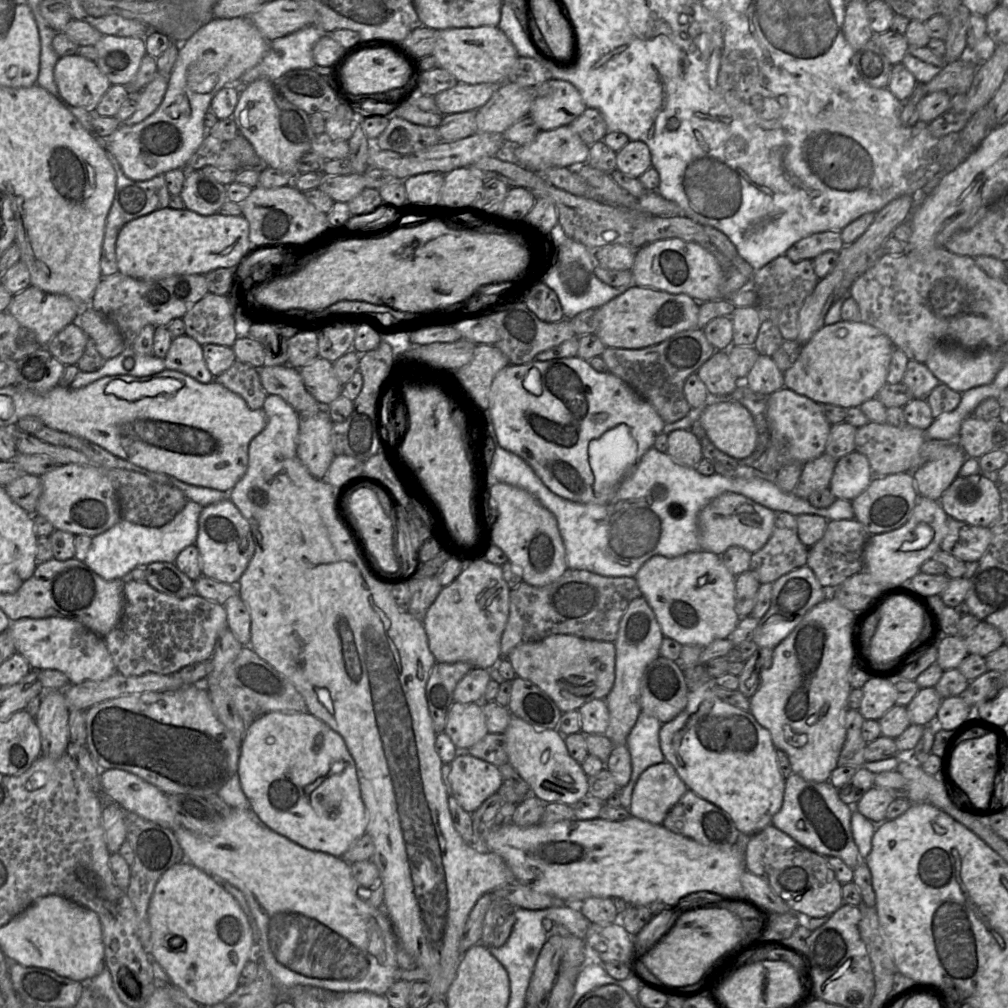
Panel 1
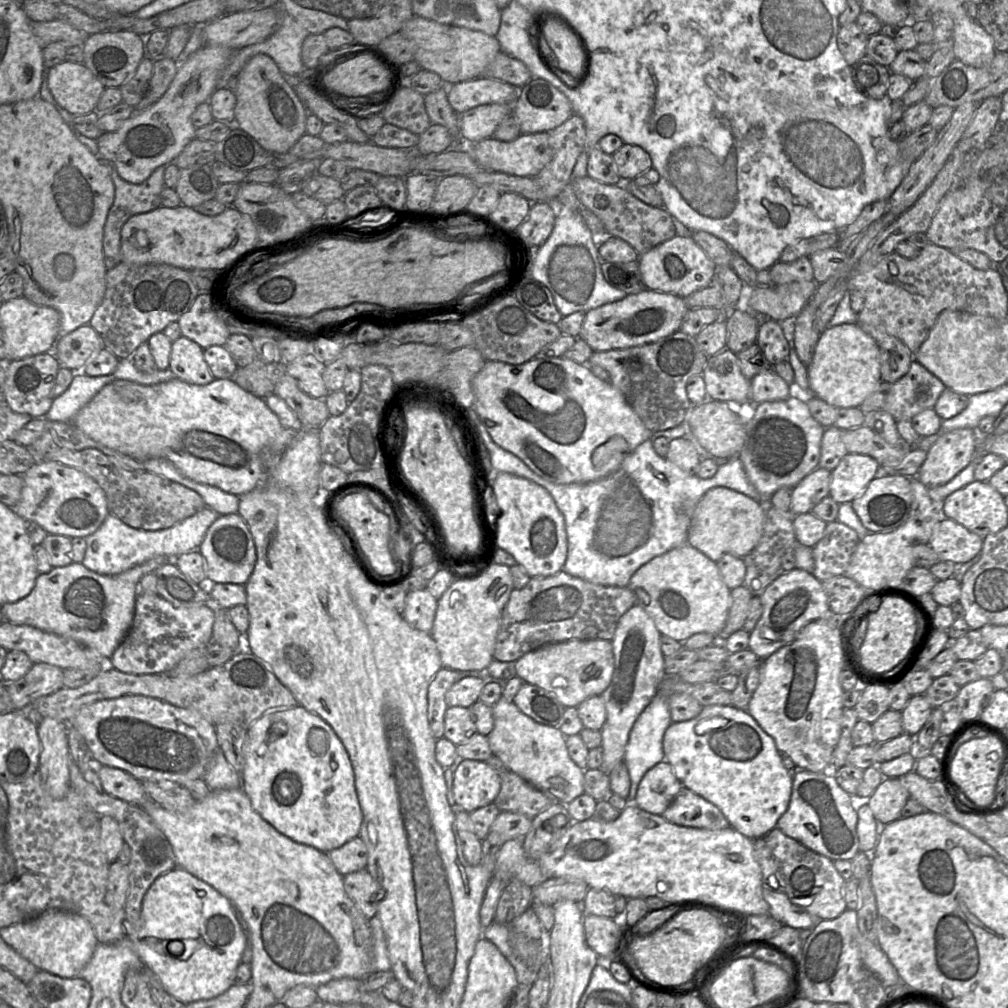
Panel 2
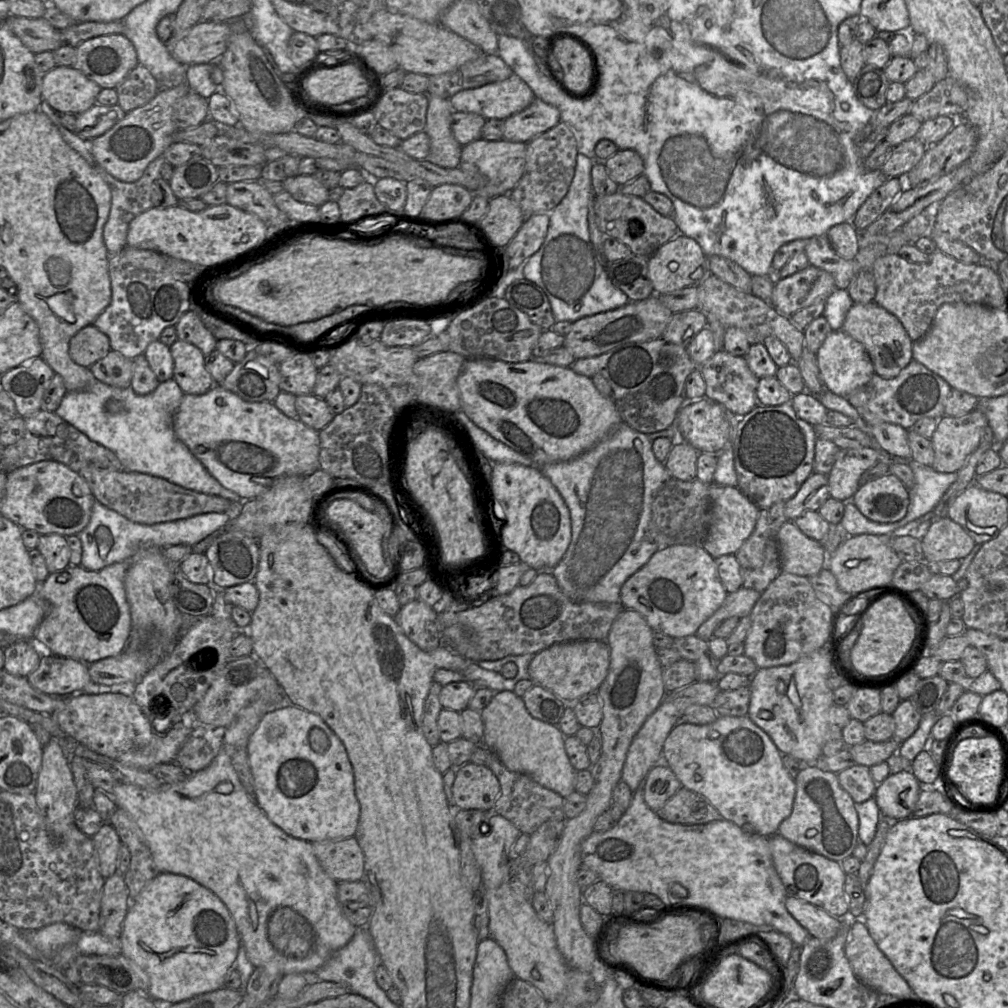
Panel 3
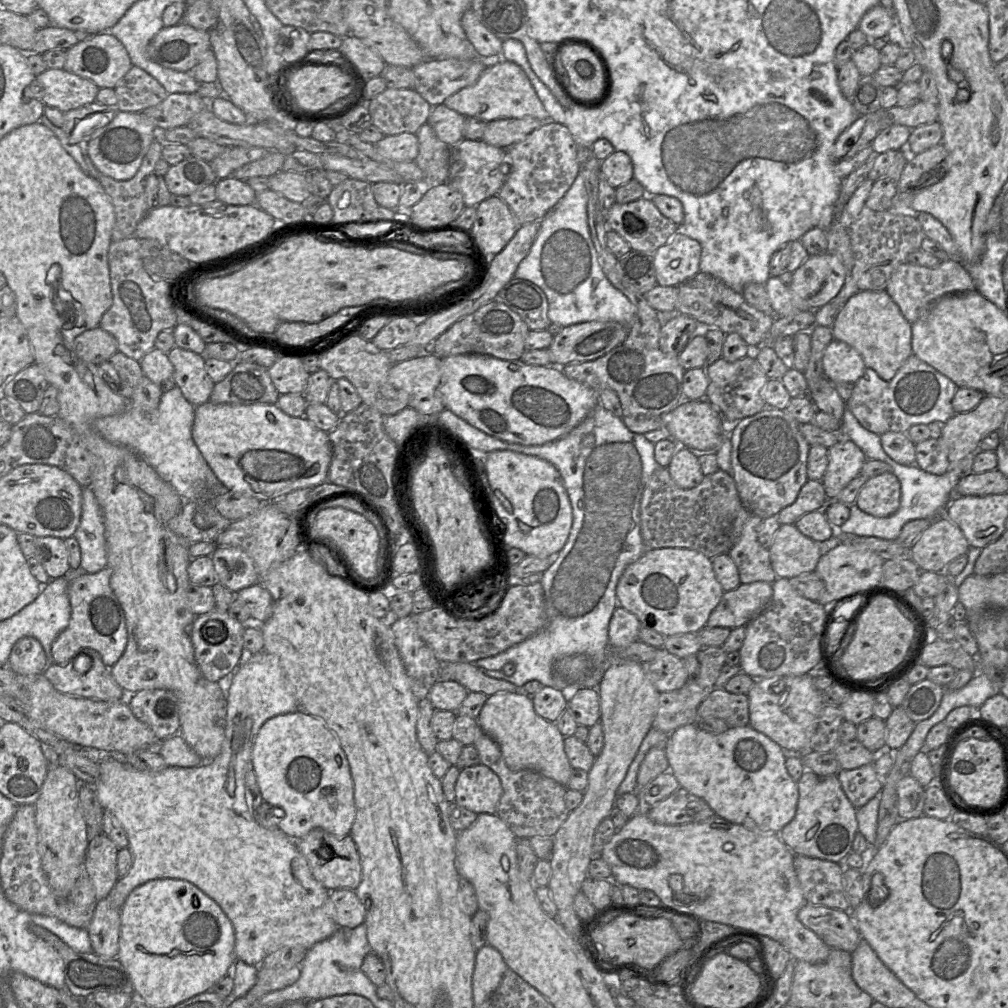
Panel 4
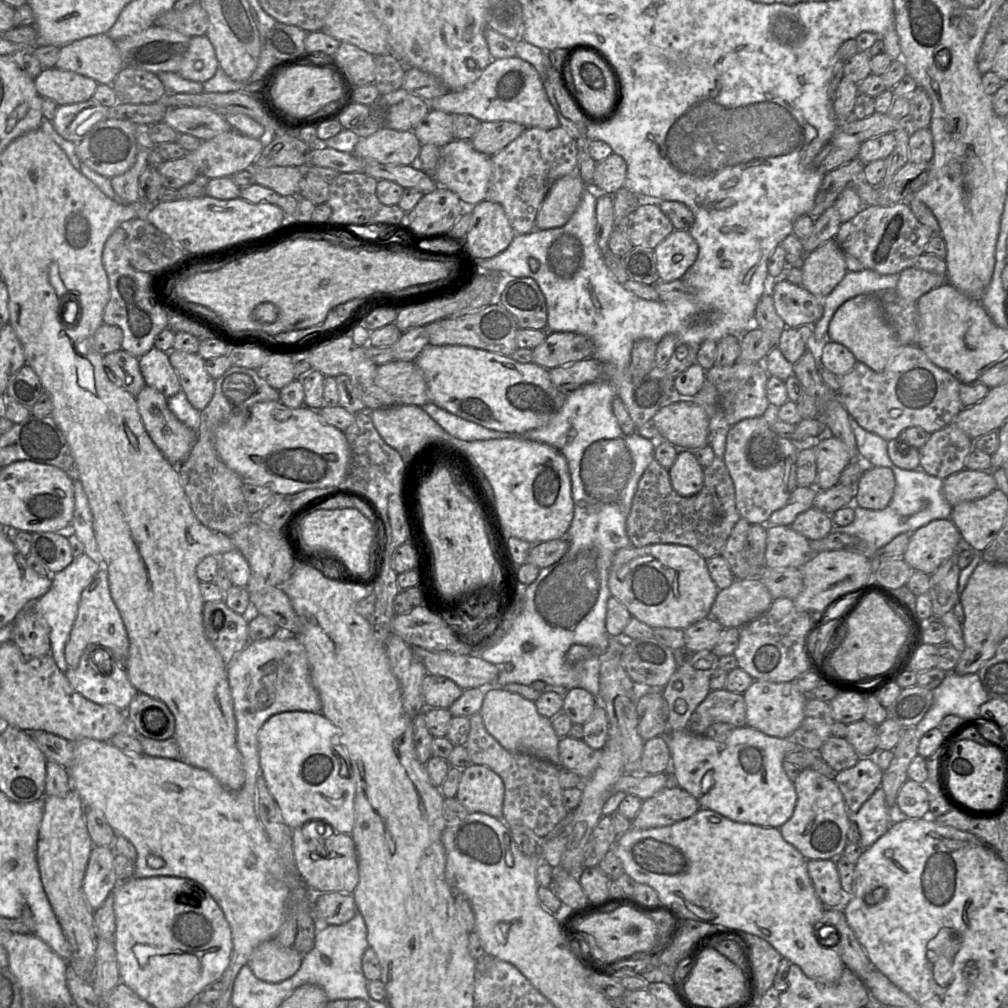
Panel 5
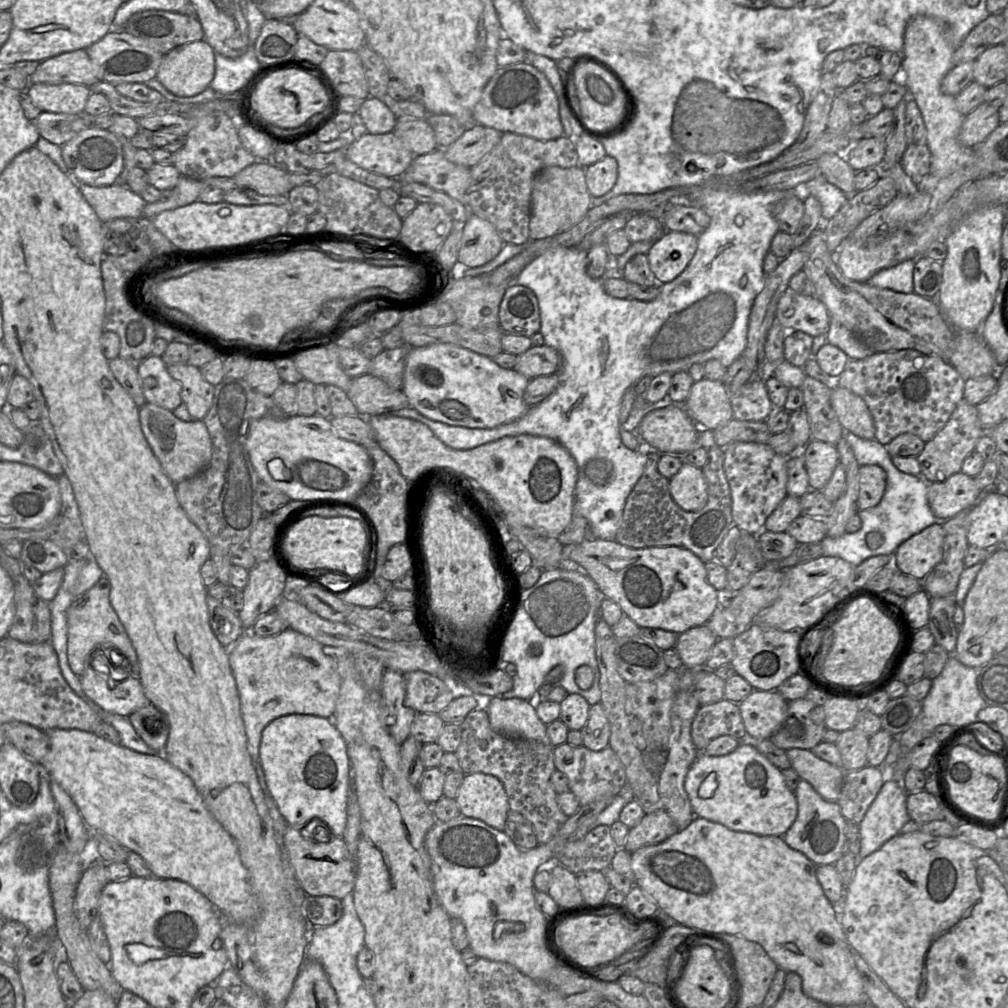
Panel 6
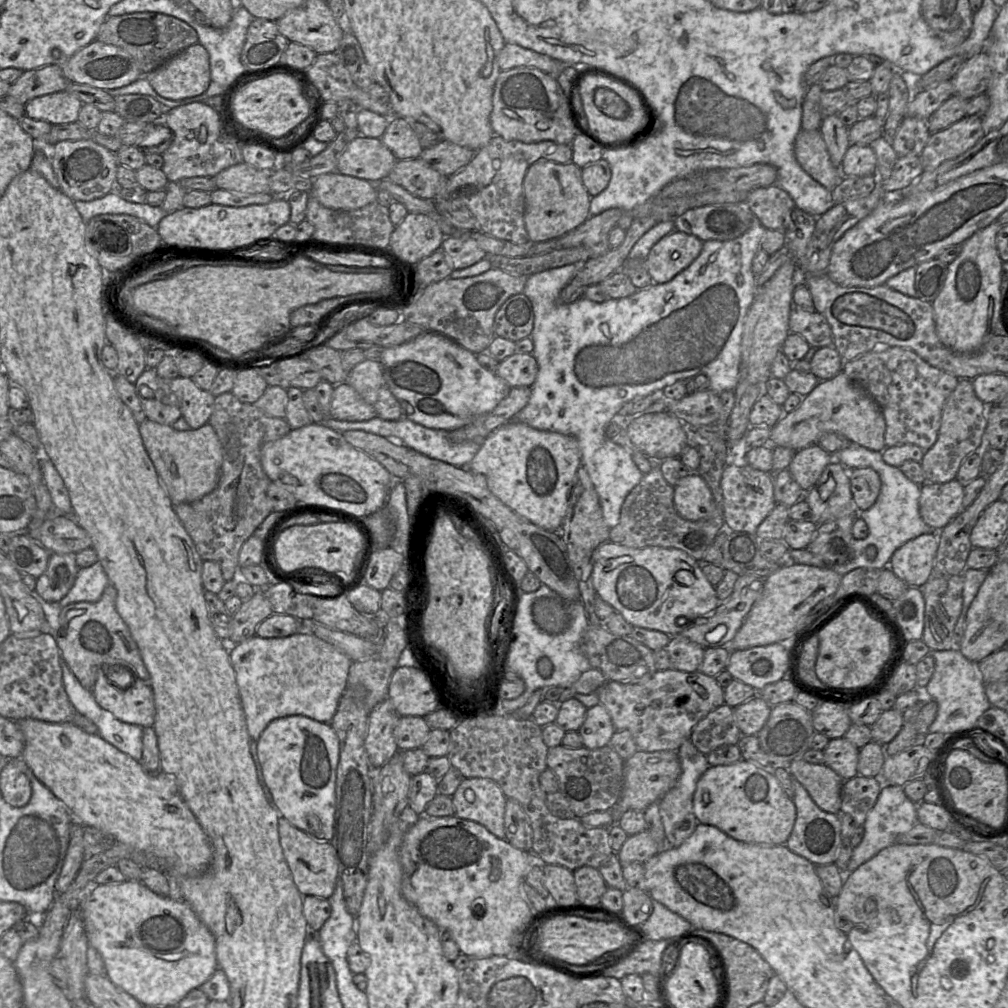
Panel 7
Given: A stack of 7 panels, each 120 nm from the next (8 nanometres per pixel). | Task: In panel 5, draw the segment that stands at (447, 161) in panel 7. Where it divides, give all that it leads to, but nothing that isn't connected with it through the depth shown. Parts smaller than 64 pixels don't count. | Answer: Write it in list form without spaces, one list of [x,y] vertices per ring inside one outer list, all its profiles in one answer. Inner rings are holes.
[[[481,122],[471,138],[475,150],[487,156],[493,156],[519,137],[526,127],[515,122]]]

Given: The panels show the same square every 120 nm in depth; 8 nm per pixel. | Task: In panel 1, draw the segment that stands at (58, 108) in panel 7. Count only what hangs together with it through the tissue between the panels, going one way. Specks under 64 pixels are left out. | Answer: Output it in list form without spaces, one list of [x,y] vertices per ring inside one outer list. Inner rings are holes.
[[[80,55],[60,57],[54,68],[60,95],[72,106],[88,112],[96,110],[111,82],[94,61]]]

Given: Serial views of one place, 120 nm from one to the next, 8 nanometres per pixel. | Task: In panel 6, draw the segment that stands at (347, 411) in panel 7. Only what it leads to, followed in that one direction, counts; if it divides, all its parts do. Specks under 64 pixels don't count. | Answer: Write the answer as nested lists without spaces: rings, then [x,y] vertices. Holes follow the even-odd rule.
[[[371,373],[352,378],[347,394],[363,415],[380,415],[410,407],[402,390],[389,387],[381,378]]]

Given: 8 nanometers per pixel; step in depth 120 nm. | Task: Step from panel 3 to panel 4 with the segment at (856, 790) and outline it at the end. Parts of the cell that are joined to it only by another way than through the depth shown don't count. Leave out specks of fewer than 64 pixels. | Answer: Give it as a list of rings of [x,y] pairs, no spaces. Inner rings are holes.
[[[873,764],[841,770],[837,776],[846,796],[857,809],[879,796],[883,787],[883,778],[878,775]]]

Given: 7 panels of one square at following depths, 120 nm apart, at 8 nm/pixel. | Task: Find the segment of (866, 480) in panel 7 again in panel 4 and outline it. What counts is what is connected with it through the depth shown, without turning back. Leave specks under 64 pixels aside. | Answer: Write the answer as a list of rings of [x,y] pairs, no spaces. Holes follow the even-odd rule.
[[[892,472],[871,477],[861,488],[855,504],[864,513],[883,518],[894,514],[900,505],[901,486]]]

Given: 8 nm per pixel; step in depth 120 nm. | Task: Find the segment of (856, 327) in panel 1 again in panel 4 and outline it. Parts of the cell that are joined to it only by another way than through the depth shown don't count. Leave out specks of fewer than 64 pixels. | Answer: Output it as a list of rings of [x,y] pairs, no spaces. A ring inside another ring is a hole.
[[[834,339],[823,355],[823,376],[832,383],[855,383],[866,369],[862,356],[849,344]]]

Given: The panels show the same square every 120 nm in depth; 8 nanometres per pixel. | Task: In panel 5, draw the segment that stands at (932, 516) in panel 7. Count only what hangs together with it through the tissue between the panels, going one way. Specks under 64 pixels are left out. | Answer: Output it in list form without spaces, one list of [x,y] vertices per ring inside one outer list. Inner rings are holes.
[[[965,468],[944,479],[942,489],[945,500],[954,507],[962,502],[983,498],[997,487],[992,471]]]

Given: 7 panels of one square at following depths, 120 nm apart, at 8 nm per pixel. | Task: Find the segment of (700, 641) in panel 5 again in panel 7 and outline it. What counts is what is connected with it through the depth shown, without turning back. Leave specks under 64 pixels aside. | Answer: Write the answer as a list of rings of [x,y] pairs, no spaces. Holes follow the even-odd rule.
[[[677,635],[671,637],[665,649],[671,660],[671,669],[684,672],[699,671],[705,652],[705,648],[700,644]]]

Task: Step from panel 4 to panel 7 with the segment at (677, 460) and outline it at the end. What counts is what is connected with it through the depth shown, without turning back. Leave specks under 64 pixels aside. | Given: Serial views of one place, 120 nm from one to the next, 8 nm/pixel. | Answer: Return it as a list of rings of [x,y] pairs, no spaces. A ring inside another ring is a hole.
[[[691,472],[674,486],[674,505],[686,520],[699,521],[710,517],[714,511],[713,495],[698,472]]]

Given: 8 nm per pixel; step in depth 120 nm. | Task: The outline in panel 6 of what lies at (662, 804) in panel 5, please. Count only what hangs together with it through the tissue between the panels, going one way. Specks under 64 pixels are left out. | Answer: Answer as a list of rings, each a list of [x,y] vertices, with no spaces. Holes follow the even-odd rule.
[[[659,808],[645,814],[641,821],[630,829],[623,848],[633,853],[642,847],[659,844],[678,831],[668,813]]]

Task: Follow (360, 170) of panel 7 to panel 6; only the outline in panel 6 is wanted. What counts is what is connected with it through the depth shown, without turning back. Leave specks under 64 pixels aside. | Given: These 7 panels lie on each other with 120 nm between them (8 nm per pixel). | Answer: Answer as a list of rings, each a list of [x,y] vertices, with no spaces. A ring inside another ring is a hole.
[[[393,131],[384,134],[366,133],[357,140],[349,140],[345,148],[345,156],[359,167],[389,178],[402,177],[414,154]]]

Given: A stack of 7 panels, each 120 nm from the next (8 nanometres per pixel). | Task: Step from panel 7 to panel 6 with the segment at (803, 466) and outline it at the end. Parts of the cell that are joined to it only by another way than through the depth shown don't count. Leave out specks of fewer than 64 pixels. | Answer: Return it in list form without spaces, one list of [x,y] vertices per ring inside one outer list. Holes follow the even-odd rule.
[[[810,440],[800,451],[805,459],[810,489],[821,490],[840,462],[836,445]]]

